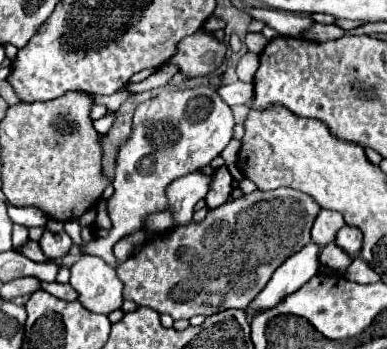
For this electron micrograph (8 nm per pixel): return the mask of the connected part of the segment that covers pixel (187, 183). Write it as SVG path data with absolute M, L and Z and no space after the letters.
M191 172L179 180L175 180L167 188L167 198L171 202L171 213L175 220L175 228L187 226L193 216L195 204L205 198L209 192L211 176L203 172Z

